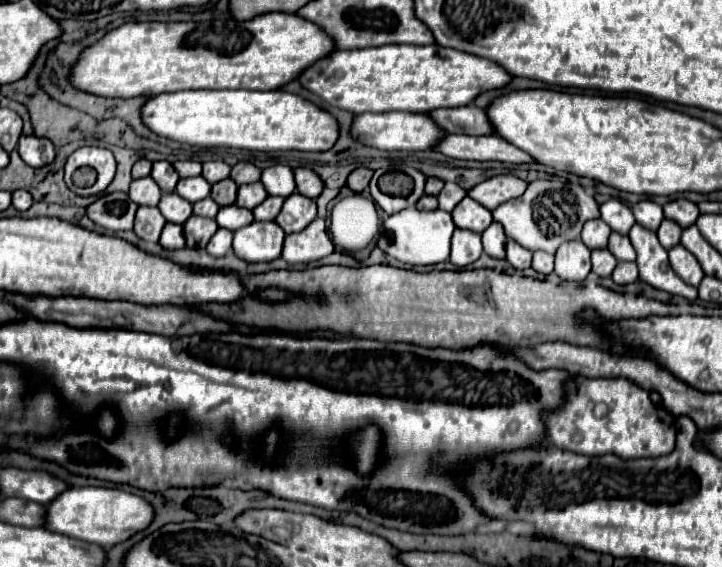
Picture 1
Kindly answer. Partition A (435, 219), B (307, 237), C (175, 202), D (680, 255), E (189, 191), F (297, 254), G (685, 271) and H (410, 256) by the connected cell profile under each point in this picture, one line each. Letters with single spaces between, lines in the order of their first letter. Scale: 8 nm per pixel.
A H
B F
C
D G
E

